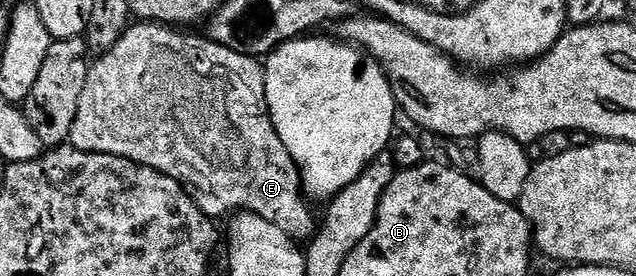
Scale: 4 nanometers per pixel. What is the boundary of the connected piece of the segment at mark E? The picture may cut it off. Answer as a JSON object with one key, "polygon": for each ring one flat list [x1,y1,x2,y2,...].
{"polygon":[[152,22,130,23,123,38,119,38,113,49,98,55,92,61,87,74,87,86,83,86,83,94,79,98,79,111,75,113,75,126,71,126,68,143,81,151,117,155,119,158,129,159,144,167,153,167,155,171,169,175,188,195,192,196,199,210,203,210,203,214,222,218,221,216,228,217,239,212,254,212,259,218,271,222,271,226,279,226,279,230,283,230,283,234,287,234,292,240,308,241,315,231,315,216,313,220,313,212,309,209,310,201,301,187,297,166,291,154,287,154,287,146,283,146,283,138,279,138,279,134,273,129,273,119,269,117,269,108,265,104,265,70,262,61,239,54,227,46,219,46,204,35,184,36,181,32,184,31]]}

